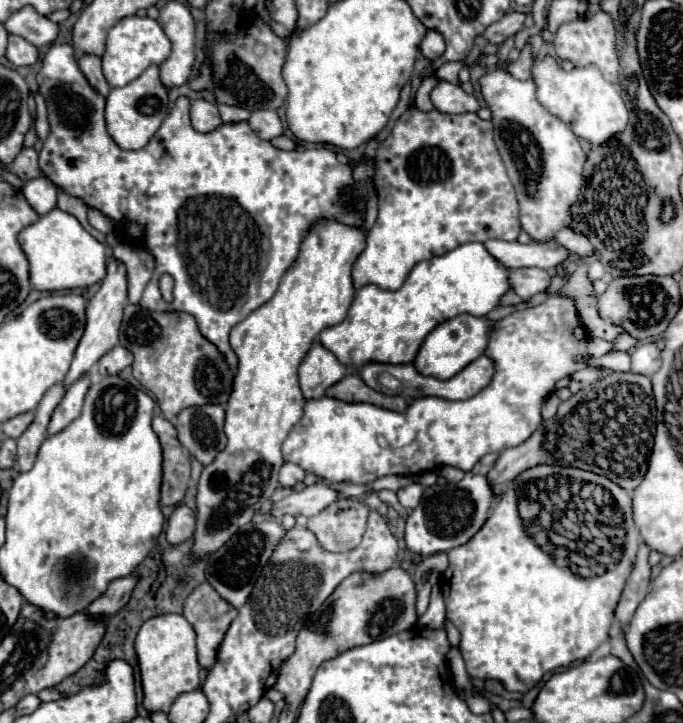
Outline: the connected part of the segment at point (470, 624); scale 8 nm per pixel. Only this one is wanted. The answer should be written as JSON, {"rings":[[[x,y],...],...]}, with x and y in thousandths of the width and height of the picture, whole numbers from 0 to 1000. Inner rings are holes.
{"rings":[[[823,645],[821,658],[830,658],[836,665],[880,669],[886,678],[895,680],[895,683],[889,683],[886,711],[877,714],[877,716],[883,716],[883,722],[859,725],[859,747],[851,747],[851,750],[839,747],[836,752],[813,752],[813,761],[824,758],[824,755],[833,761],[830,783],[842,794],[851,794],[851,797],[839,797],[839,791],[833,791],[833,786],[816,783],[810,769],[804,769],[801,763],[792,763],[792,758],[786,758],[783,747],[766,730],[763,714],[757,707],[760,687],[757,672],[748,669],[739,672],[739,680],[731,686],[728,697],[722,700],[722,708],[716,711],[716,719],[701,733],[701,739],[681,755],[672,755],[672,758],[663,758],[654,763],[657,786],[649,794],[646,813],[649,813],[652,838],[654,838],[654,855],[675,874],[672,896],[675,896],[678,913],[684,916],[684,927],[687,927],[690,938],[719,938],[719,941],[736,943],[742,954],[775,957],[780,949],[789,946],[789,941],[801,929],[810,929],[816,924],[830,924],[842,913],[857,913],[862,905],[871,902],[871,896],[877,896],[892,882],[898,846],[900,846],[903,830],[912,819],[915,802],[918,802],[921,791],[927,788],[933,755],[939,747],[936,733],[924,714],[924,686],[909,672],[898,669],[892,661],[868,656],[868,653],[857,653],[857,650],[837,645]],[[898,689],[915,711],[915,733],[918,733],[915,763],[912,763],[915,733],[912,733],[912,719],[909,719],[912,711],[909,711],[909,705],[903,705]]]}

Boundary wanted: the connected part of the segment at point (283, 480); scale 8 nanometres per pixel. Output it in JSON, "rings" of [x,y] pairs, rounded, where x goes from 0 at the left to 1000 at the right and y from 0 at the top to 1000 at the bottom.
{"rings":[[[417,639],[408,653],[408,669],[423,672],[423,675],[429,675],[435,667],[444,667],[444,661],[447,661],[447,650],[426,639]]]}

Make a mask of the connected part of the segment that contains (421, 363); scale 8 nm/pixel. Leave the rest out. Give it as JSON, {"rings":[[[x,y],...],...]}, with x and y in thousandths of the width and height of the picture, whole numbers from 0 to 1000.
{"rings":[[[675,434],[675,437],[666,437],[663,443],[654,443],[654,445],[643,448],[619,470],[613,487],[611,487],[608,498],[605,498],[605,506],[619,520],[634,520],[634,523],[643,523],[643,526],[657,526],[672,512],[678,512],[687,501],[698,498],[710,487],[722,451],[725,451],[722,443],[707,440],[707,437],[687,437],[687,434]]]}

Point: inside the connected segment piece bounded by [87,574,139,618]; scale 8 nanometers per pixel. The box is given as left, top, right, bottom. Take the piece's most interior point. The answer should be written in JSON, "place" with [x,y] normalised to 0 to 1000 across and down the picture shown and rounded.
{"place":[171,823]}

